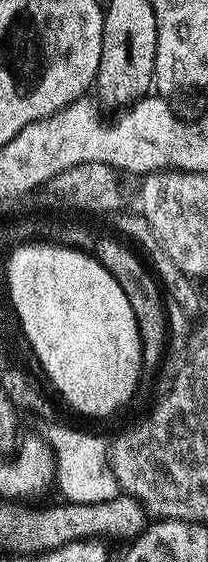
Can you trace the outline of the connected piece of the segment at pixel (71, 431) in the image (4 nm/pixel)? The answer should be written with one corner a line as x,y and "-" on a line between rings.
64,424
49,425
45,438
53,451
55,466
55,485
65,501
73,504
91,504
108,501
118,494
118,484
112,474
109,462
109,443
100,437
72,428

